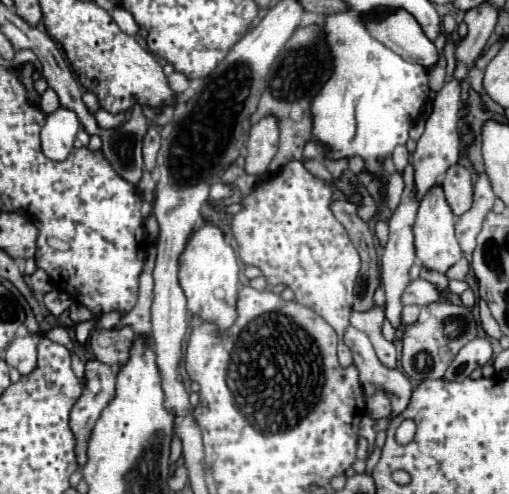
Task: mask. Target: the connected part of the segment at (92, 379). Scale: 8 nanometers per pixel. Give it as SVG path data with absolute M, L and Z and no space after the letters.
M88 360L84 370L82 396L70 410L70 428L76 440L78 466L84 466L88 460L86 446L90 432L94 428L94 422L100 418L102 410L114 398L114 394L116 394L116 372L98 360Z

